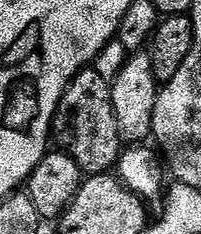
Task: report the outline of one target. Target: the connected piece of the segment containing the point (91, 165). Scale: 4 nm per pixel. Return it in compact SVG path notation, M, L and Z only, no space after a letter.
M88 69L77 73L77 77L73 77L73 81L67 86L59 102L59 112L55 114L53 139L54 142L59 142L56 143L58 150L64 151L66 155L73 157L73 161L77 161L77 165L82 169L84 176L106 175L118 168L119 156L123 154L125 144L122 137L119 136L117 117L113 113L111 83L105 77L101 77L101 73Z

